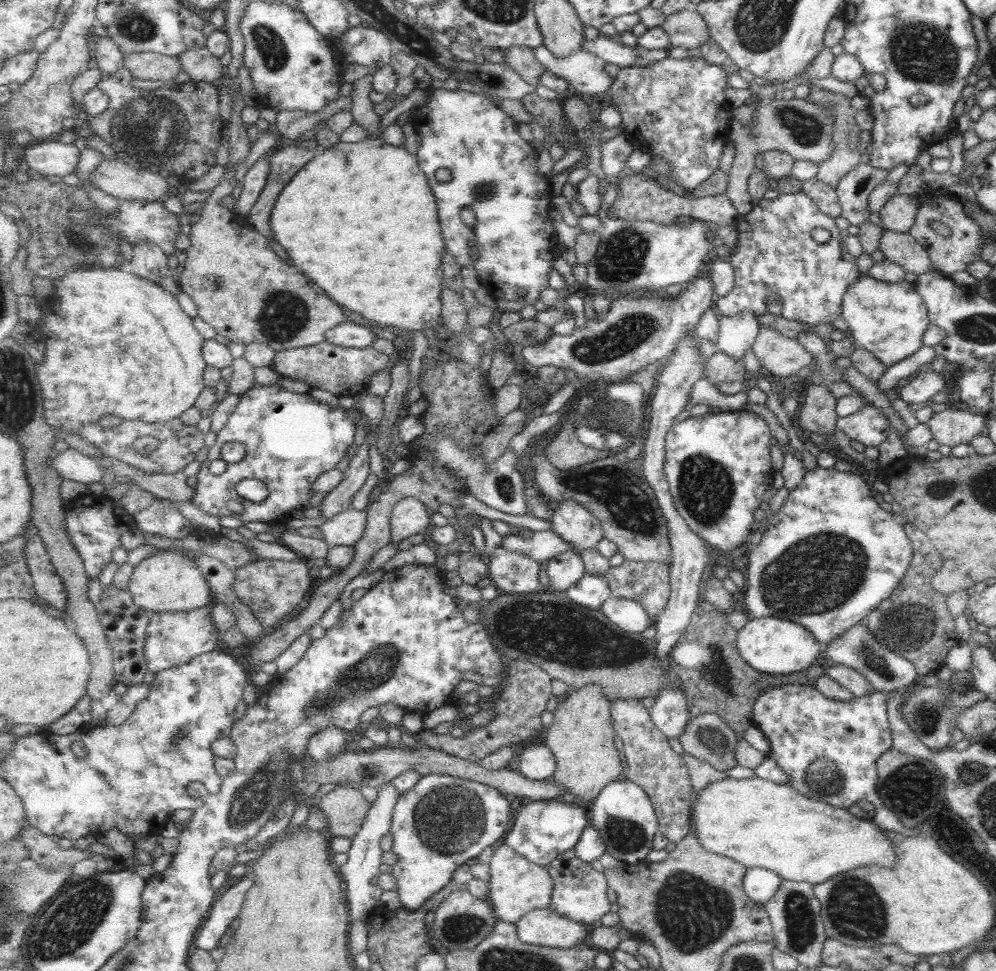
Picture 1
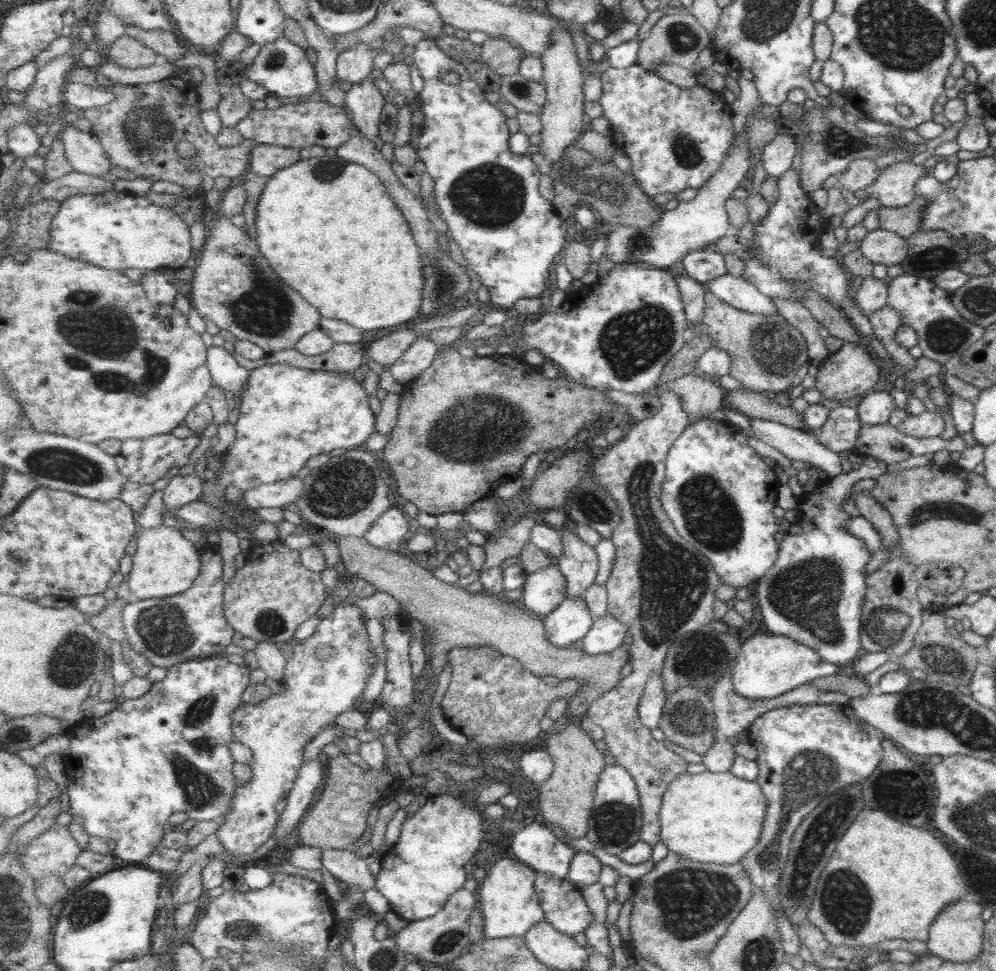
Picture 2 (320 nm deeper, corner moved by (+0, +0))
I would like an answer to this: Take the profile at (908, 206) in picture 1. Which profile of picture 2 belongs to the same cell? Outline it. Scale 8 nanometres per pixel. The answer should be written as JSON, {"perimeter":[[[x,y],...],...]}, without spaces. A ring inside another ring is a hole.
{"perimeter":[[[899,161],[880,170],[872,185],[855,191],[855,198],[871,197],[880,207],[903,208],[916,196],[914,184],[927,168],[911,161]]]}

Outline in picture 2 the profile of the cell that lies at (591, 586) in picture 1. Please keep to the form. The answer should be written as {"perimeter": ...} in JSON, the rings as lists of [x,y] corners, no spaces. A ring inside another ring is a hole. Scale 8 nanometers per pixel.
{"perimeter":[[[567,598],[543,620],[555,646],[574,646],[585,638],[595,623],[585,598]]]}

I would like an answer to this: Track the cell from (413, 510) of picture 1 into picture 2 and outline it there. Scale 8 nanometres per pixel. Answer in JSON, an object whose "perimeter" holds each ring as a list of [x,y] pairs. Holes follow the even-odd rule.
{"perimeter":[[[400,507],[391,508],[371,527],[364,536],[369,544],[389,551],[401,548],[401,540],[406,540],[415,530],[415,525],[410,519],[403,516]]]}

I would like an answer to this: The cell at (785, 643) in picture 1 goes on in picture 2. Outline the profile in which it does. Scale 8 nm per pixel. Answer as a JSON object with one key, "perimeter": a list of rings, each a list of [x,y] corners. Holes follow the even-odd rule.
{"perimeter":[[[769,632],[753,633],[742,643],[741,654],[737,657],[732,672],[735,693],[753,699],[770,699],[784,695],[800,685],[810,683],[815,678],[833,676],[839,672],[839,666],[823,660],[807,645]]]}

